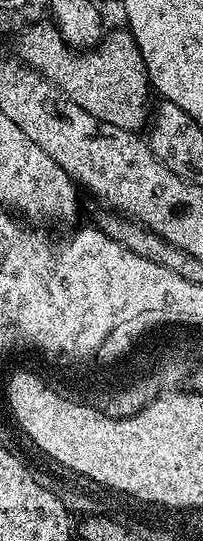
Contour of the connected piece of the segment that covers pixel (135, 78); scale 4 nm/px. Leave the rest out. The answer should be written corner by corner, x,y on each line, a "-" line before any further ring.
49,21
30,23
16,39
16,58
24,66
33,68
50,83
55,84
68,99
79,105
79,109
87,109
91,117
107,121
107,125
119,125
119,129
135,132
140,132
150,122
149,75
145,71
139,45
129,30
110,30
92,49
74,49
69,46

